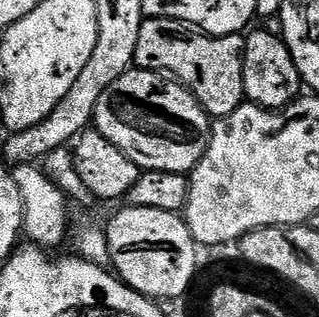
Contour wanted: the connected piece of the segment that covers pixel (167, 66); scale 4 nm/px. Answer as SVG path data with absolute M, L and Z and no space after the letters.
M146 18L139 29L139 41L135 44L134 64L143 71L156 71L172 77L178 83L184 83L201 108L214 120L235 113L242 103L246 102L245 86L243 85L243 57L245 56L245 40L240 34L236 35L206 35L188 23L180 23L174 19Z

